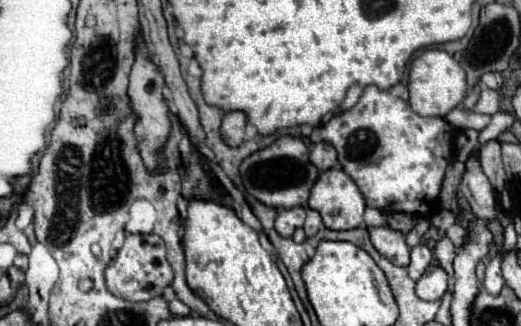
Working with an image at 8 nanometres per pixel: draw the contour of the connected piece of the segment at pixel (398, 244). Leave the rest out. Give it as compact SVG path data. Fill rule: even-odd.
M374 227L370 229L370 241L380 255L390 259L390 263L408 267L410 247L406 245L404 235L400 231L394 231L390 227Z

